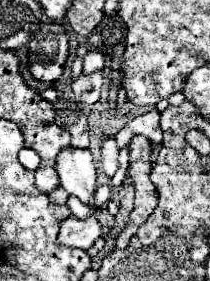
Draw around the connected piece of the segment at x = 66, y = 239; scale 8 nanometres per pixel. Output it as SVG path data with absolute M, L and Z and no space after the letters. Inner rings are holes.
M70 216L60 224L58 242L60 246L68 246L68 248L90 250L100 236L102 236L102 226L94 216L84 220Z

